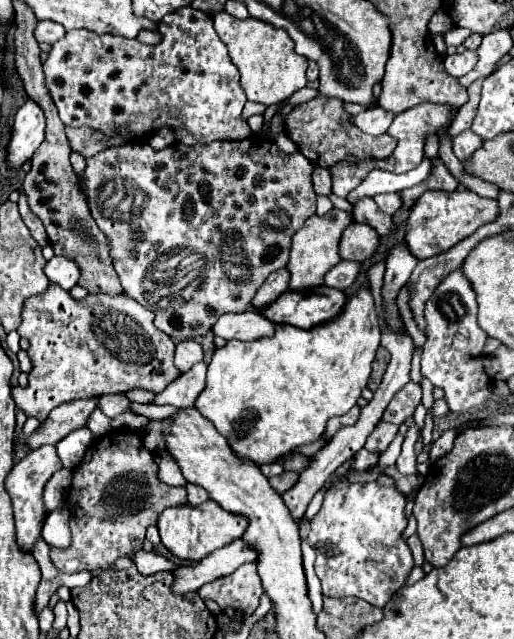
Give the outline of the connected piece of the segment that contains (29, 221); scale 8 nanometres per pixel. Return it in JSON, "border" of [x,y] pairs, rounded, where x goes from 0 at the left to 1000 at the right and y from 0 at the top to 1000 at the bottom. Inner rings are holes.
{"border":[[[39,300],[39,316],[35,316],[35,326],[39,326],[39,338],[47,344],[47,351],[58,357],[62,363],[62,372],[78,382],[78,385],[93,385],[93,366],[86,360],[86,351],[82,344],[58,329],[54,322],[54,307],[47,300]]]}

